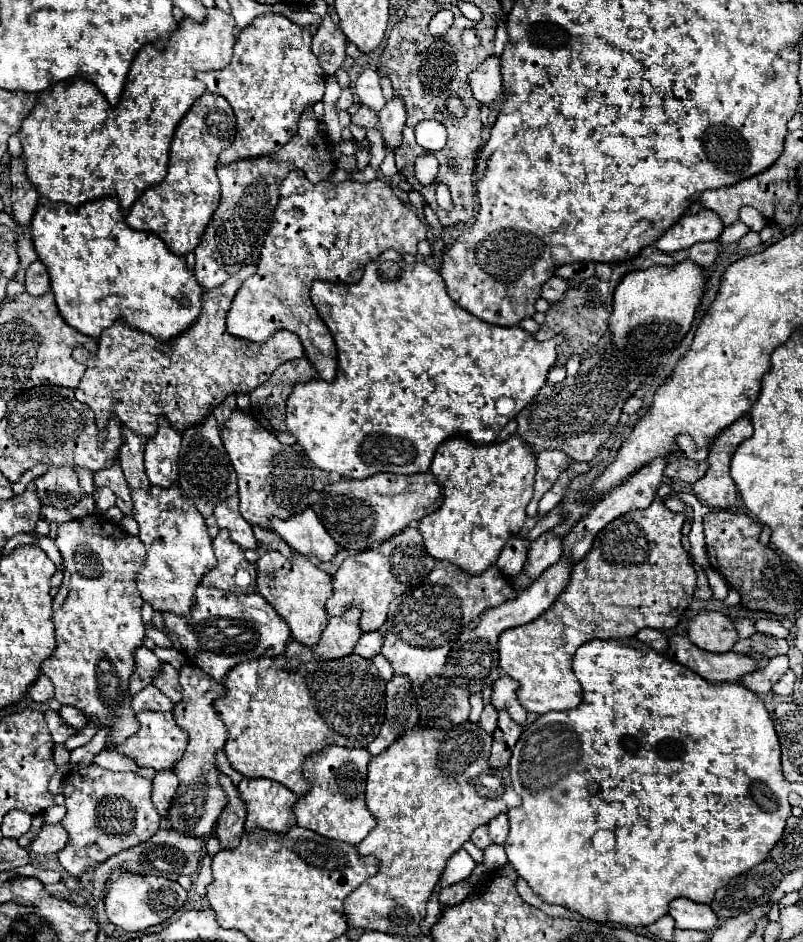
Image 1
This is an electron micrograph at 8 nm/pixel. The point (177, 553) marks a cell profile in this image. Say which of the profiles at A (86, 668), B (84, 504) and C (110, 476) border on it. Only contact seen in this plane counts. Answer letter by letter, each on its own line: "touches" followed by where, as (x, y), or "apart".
A: touches (139, 568)
B: apart
C: touches (131, 502)

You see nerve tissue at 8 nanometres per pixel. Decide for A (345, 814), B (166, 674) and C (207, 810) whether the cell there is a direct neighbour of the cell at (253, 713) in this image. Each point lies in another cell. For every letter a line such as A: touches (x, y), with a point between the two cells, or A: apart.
A: touches (318, 750)
B: apart
C: touches (220, 717)

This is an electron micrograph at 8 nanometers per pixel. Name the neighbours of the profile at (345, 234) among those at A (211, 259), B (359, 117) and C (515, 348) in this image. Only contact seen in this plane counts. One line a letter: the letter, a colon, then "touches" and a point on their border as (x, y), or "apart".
A: touches (306, 177)
B: apart
C: touches (322, 318)

